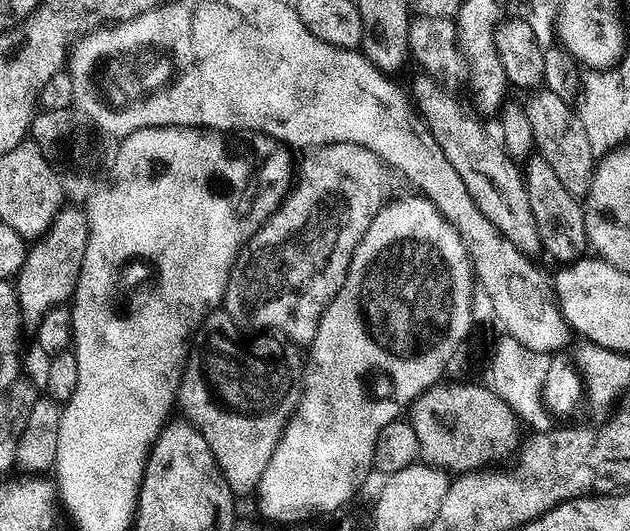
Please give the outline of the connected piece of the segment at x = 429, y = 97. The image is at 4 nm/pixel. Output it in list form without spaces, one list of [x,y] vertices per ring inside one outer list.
[[[429,75],[419,78],[414,85],[414,93],[412,89],[413,104],[421,120],[423,117],[430,128],[430,140],[437,143],[440,151],[444,151],[444,159],[452,163],[456,175],[464,179],[464,187],[468,195],[472,195],[476,207],[492,221],[492,227],[496,227],[496,231],[500,231],[500,235],[504,235],[504,239],[512,243],[512,247],[527,255],[541,254],[542,244],[536,231],[536,219],[532,219],[526,183],[515,162],[506,154],[501,144],[493,145],[486,138],[485,131],[462,114],[461,107],[438,86],[439,82],[435,78]]]

